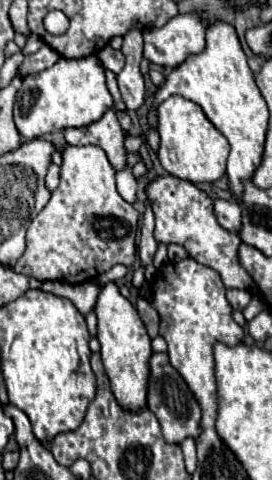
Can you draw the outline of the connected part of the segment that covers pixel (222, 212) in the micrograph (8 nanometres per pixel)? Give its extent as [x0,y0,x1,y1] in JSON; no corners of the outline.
[213,199,241,233]

